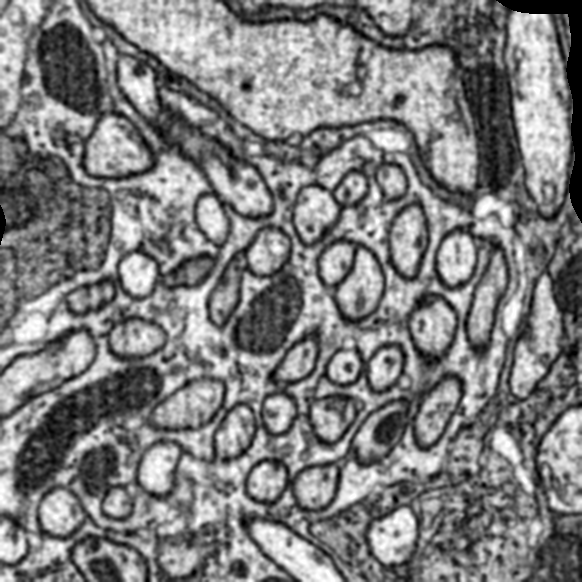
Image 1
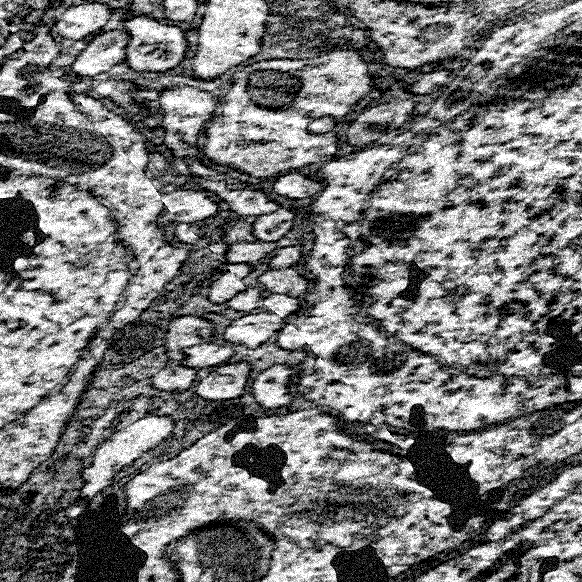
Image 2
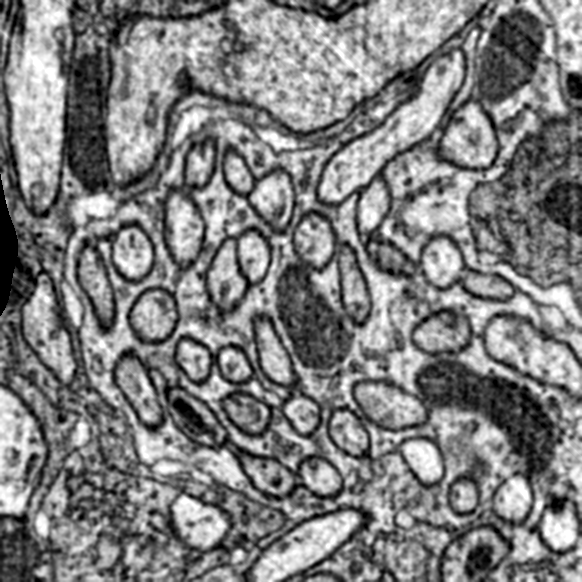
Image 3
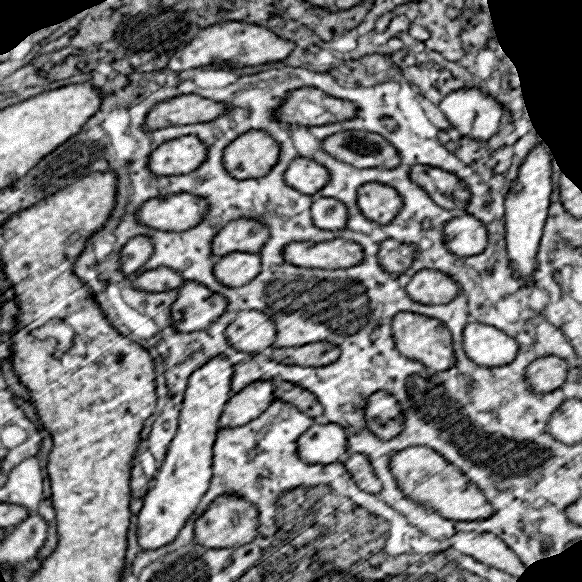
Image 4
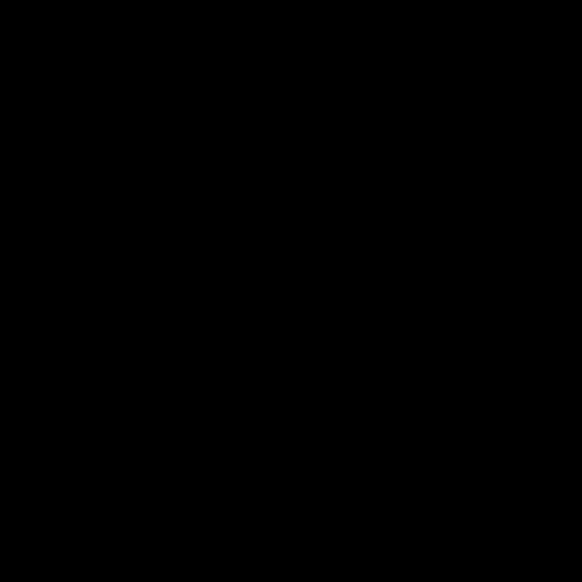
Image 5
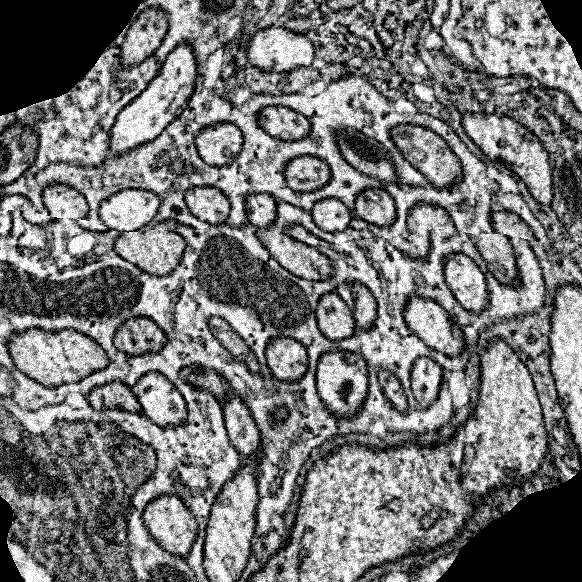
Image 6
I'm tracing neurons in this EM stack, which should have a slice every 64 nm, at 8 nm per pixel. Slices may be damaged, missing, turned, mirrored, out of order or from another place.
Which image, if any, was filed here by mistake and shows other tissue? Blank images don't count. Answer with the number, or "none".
2

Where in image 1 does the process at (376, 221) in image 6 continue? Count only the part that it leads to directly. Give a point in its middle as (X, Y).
(384, 370)

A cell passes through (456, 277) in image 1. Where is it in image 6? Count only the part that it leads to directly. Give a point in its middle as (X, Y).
(463, 275)

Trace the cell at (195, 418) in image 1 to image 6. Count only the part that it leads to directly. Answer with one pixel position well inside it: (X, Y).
(158, 251)

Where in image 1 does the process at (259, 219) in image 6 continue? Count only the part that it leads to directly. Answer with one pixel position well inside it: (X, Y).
(280, 410)

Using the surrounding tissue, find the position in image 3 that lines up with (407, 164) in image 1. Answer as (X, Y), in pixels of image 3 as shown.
(182, 154)

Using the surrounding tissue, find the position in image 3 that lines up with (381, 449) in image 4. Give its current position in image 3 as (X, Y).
(472, 307)

